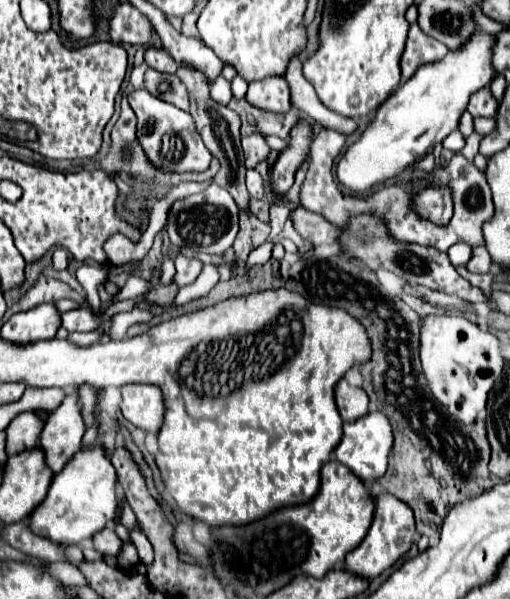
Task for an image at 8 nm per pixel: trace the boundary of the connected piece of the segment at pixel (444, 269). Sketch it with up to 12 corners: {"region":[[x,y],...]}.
{"region":[[354,217],[340,241],[372,271],[486,301],[446,253],[392,241],[382,221]]}

